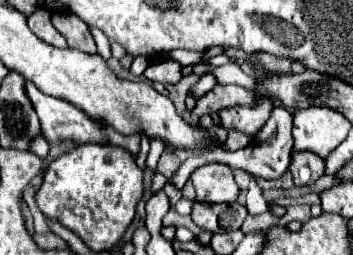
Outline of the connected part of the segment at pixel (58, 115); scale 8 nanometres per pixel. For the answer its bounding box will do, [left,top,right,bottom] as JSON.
[27,84,109,144]

